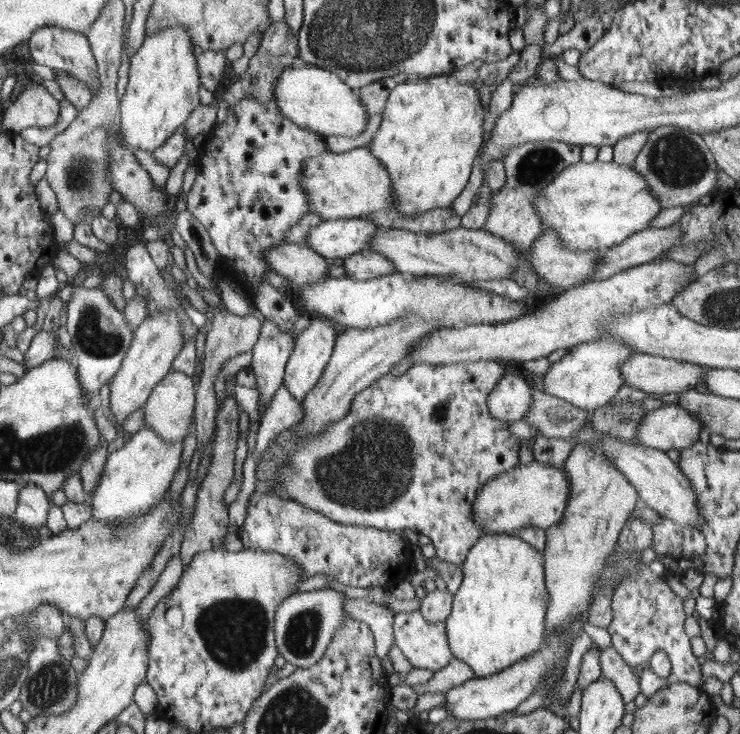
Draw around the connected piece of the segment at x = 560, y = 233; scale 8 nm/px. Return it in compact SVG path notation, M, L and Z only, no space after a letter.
M578 162L564 168L552 183L544 187L533 201L533 208L541 219L543 231L551 229L568 250L605 250L627 241L630 236L646 230L654 216L661 212L659 201L651 194L648 180L640 176L634 163L620 166L616 162Z

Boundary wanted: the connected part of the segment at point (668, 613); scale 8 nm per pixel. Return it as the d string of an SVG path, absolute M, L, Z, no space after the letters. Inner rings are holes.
M647 565L641 568L640 574L628 575L622 585L618 585L613 594L611 600L611 608L613 610L612 622L608 625L608 632L610 638L612 638L612 647L614 647L622 656L623 660L630 666L643 666L642 672L638 674L640 694L651 697L656 692L668 689L676 683L687 683L695 685L697 688L701 687L701 664L698 663L698 656L692 653L692 647L690 646L690 637L686 633L684 624L687 618L686 612L683 606L683 598L676 595L672 589L666 583L667 578L660 577L651 572L650 567ZM658 650L664 650L668 654L670 664L672 665L672 671L670 676L666 678L658 678L650 670L650 667L646 663L650 660L650 657L654 652Z

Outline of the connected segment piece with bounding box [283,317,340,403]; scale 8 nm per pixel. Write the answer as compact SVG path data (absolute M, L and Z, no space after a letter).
M314 317L311 318L309 328L295 338L295 348L286 363L283 378L283 384L290 391L290 394L294 396L294 400L302 403L304 396L319 382L320 376L323 376L331 354L335 350L339 333L340 330L336 328L336 324L332 324L330 320Z

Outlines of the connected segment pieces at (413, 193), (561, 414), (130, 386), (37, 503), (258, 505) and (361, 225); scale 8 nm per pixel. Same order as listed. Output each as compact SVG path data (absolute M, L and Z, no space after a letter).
M452 73L413 77L390 91L383 113L382 122L369 144L369 150L390 173L395 210L402 217L413 218L424 212L452 207L455 198L468 184L474 159L482 145L484 108L480 104L478 89L472 83L460 84Z
M532 388L532 403L524 415L524 422L538 430L546 438L568 439L572 433L582 429L591 419L588 410L582 410L562 398L542 393Z
M174 310L160 312L158 316L146 316L133 334L126 356L118 372L110 381L110 412L112 423L122 426L126 418L145 405L152 389L170 372L172 360L182 350L180 318Z
M34 483L22 484L13 516L20 525L38 529L43 525L46 526L48 509L50 504L42 488Z
M252 493L244 520L245 523L242 524L238 533L244 548L282 554L284 558L300 566L302 581L324 574L346 586L356 588L390 586L393 589L396 588L396 584L400 584L400 580L404 580L411 574L410 570L416 564L416 546L409 542L403 530L390 532L364 524L340 524L340 521L333 521L331 517L324 516L323 513L317 513L314 509L306 508L278 494Z
M364 218L324 221L317 228L311 229L309 236L305 239L304 246L312 248L314 252L318 252L319 256L329 261L337 258L344 259L346 256L370 248L369 240L373 238L373 234L383 229L376 227L371 221Z

